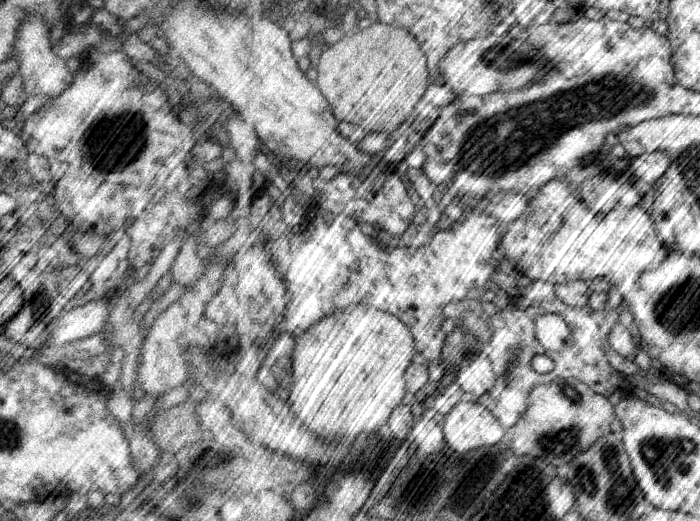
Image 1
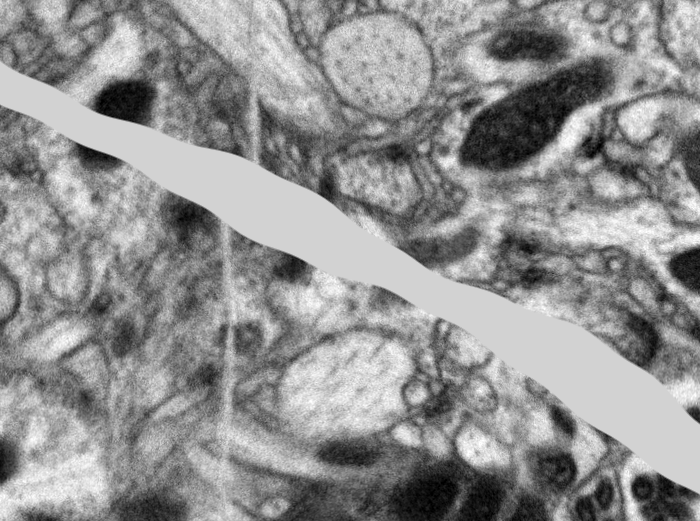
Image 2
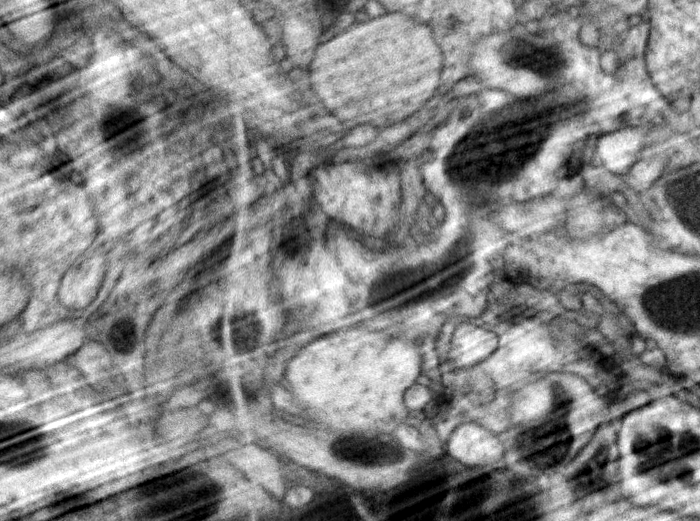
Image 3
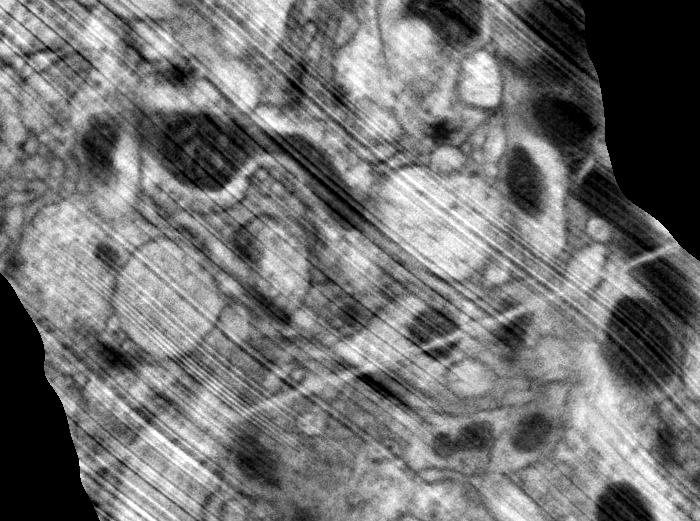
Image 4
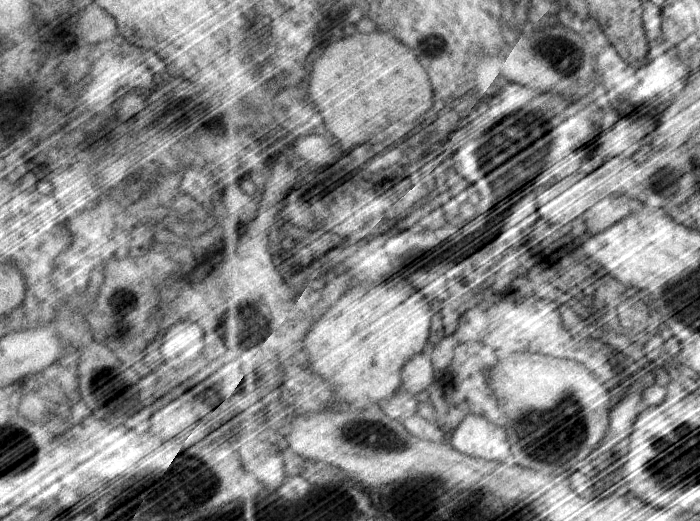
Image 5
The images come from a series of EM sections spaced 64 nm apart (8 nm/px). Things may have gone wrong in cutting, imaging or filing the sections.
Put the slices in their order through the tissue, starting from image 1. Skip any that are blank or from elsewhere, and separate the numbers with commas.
1, 2, 3, 4, 5

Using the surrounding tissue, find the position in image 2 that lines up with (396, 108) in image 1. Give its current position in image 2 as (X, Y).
(403, 97)

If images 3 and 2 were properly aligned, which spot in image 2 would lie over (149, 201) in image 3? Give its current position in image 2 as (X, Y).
(117, 210)

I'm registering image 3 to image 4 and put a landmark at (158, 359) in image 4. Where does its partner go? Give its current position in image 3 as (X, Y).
(318, 47)

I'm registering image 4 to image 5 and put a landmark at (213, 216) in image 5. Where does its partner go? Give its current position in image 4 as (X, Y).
(337, 396)

